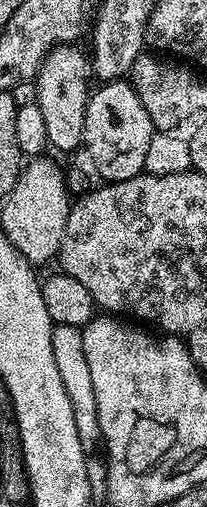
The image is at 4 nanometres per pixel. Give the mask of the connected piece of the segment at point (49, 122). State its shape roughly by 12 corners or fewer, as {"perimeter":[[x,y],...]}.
{"perimeter":[[49,50],[34,79],[48,146],[82,146],[89,57]]}

